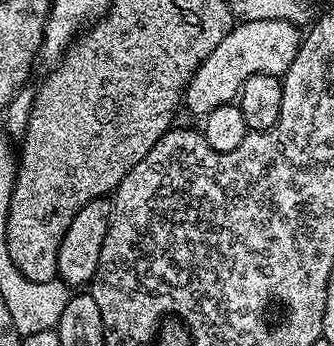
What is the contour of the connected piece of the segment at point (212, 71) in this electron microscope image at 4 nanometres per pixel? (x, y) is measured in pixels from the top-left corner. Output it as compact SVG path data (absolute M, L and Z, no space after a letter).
M256 19L255 21L239 20L233 29L229 29L220 39L216 51L200 63L200 67L186 84L184 109L197 119L204 119L216 107L230 103L242 90L242 85L252 75L272 75L281 78L292 67L298 49L302 45L303 30L291 21L280 19Z

